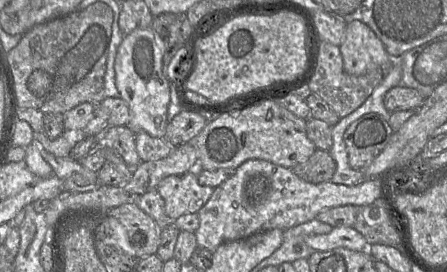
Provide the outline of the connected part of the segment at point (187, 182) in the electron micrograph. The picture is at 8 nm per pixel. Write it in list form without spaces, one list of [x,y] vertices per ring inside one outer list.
[[[188,171],[162,179],[156,190],[165,203],[165,213],[172,221],[184,214],[198,213],[213,194],[214,187],[203,186],[198,176]]]

